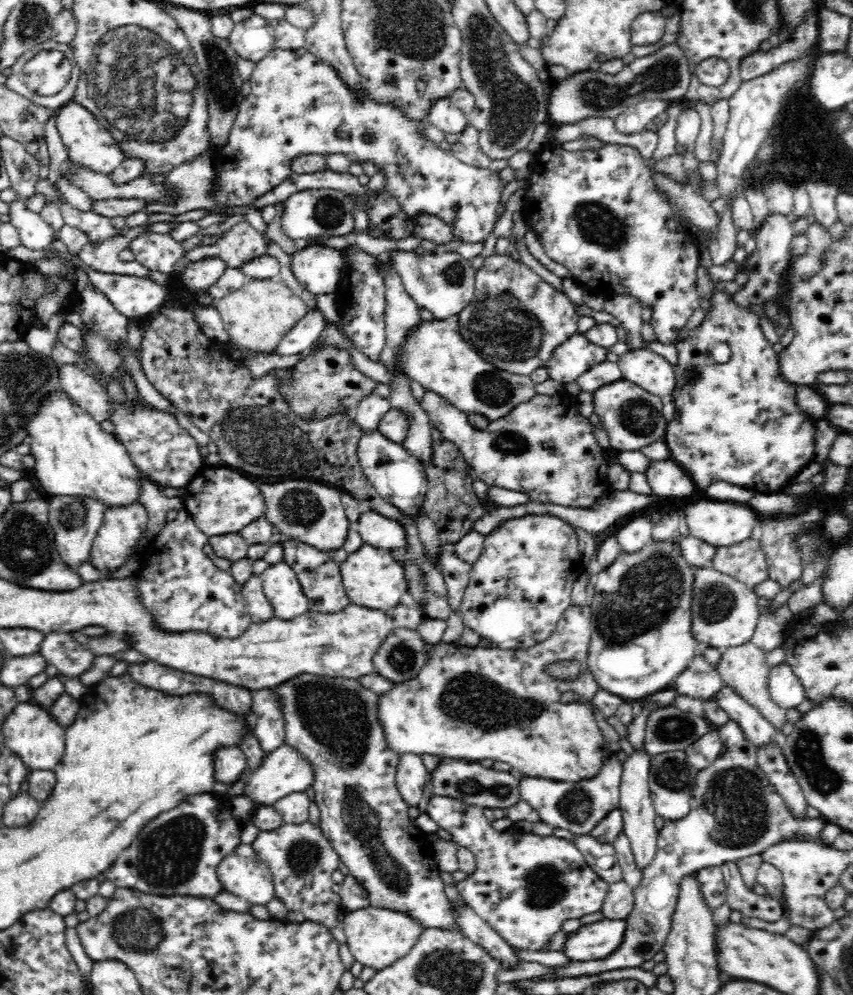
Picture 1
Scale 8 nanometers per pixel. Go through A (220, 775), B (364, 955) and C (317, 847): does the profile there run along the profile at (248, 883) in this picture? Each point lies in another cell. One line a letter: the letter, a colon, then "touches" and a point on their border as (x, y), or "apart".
A: apart
B: apart
C: touches (267, 867)

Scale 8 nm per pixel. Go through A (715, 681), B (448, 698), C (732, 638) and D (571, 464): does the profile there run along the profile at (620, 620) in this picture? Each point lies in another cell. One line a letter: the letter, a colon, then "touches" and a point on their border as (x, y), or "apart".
A: touches (684, 669)
B: touches (589, 647)
C: touches (691, 610)
D: apart

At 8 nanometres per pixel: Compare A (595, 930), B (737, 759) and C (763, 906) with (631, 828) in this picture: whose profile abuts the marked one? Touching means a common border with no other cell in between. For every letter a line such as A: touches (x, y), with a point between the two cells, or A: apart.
A: apart
B: touches (655, 850)
C: apart

